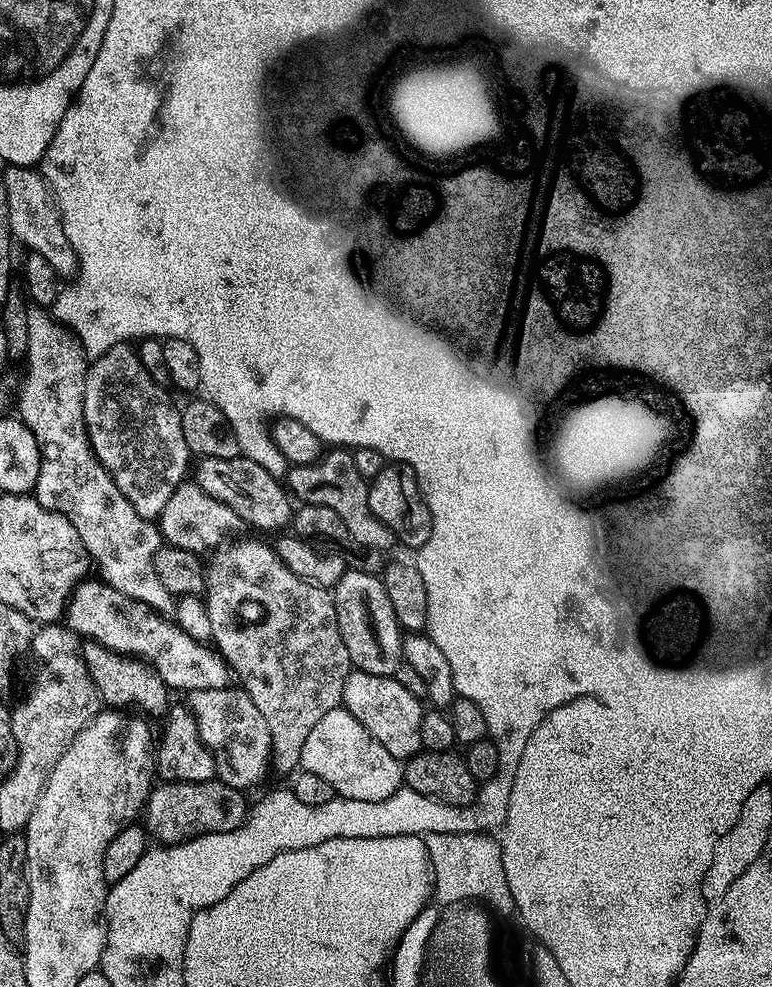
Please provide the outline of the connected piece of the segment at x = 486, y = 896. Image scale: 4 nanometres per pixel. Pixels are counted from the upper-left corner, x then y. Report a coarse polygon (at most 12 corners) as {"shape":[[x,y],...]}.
{"shape":[[487,833],[423,837],[433,899],[515,909],[500,843]]}

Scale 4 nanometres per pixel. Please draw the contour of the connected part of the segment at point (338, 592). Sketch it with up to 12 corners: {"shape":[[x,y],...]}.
{"shape":[[345,570],[332,592],[353,669],[395,676],[402,629],[383,579]]}

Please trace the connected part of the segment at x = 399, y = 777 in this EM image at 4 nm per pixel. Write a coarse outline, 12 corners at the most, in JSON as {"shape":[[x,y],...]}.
{"shape":[[342,706],[302,746],[300,768],[336,796],[382,802],[401,761]]}

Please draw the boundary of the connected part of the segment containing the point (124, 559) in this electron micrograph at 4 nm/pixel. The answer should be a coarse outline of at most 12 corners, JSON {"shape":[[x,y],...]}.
{"shape":[[29,307],[18,416],[40,447],[36,501],[78,530],[103,583],[155,612],[159,527],[84,425],[89,361]]}

